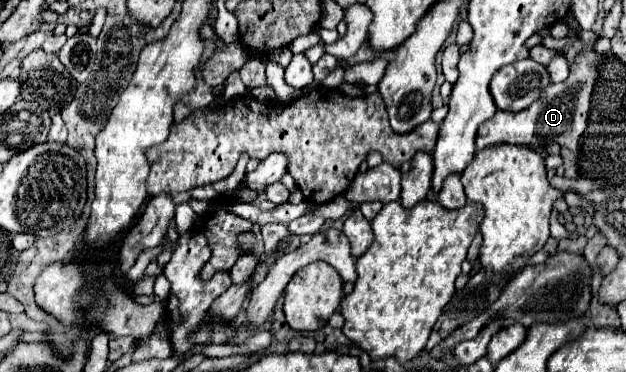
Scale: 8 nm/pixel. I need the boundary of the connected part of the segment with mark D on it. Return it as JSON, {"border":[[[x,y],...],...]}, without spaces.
{"border":[[[586,49],[576,63],[570,67],[570,77],[564,83],[550,85],[542,91],[540,99],[534,101],[528,109],[510,113],[510,111],[498,111],[490,119],[490,129],[478,131],[476,135],[476,149],[484,149],[488,145],[496,143],[512,143],[512,145],[546,145],[546,143],[558,143],[562,147],[568,147],[570,151],[578,151],[578,139],[586,131],[588,121],[588,109],[590,109],[590,93],[592,85],[596,81],[596,71],[592,63],[596,61],[596,55],[592,49]]]}

